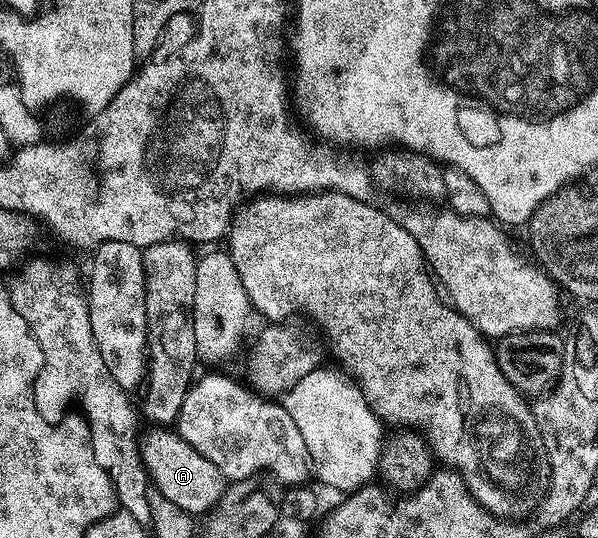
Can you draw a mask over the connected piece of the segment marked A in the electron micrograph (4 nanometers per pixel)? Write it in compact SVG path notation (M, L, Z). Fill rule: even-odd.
M161 428L154 437L145 442L143 448L144 468L148 471L151 484L166 499L171 499L182 511L193 515L208 515L219 504L226 488L226 479L206 455L198 455L194 447L180 438L171 428Z

